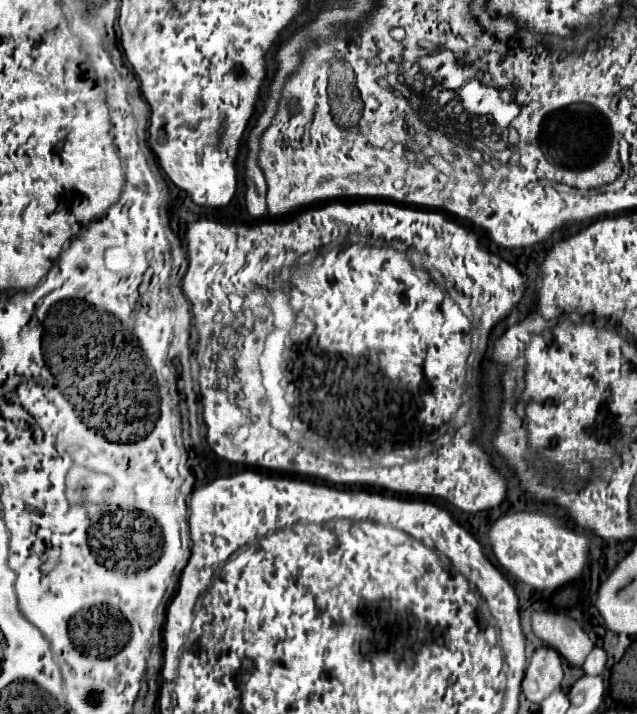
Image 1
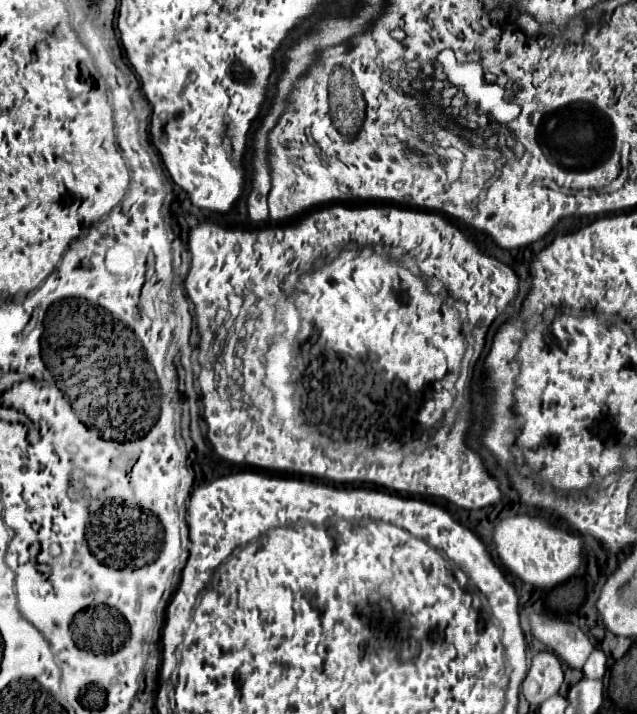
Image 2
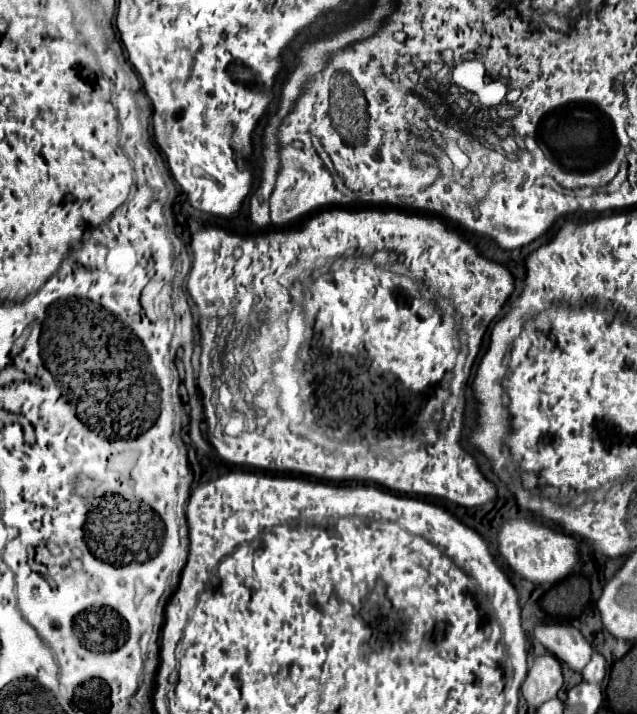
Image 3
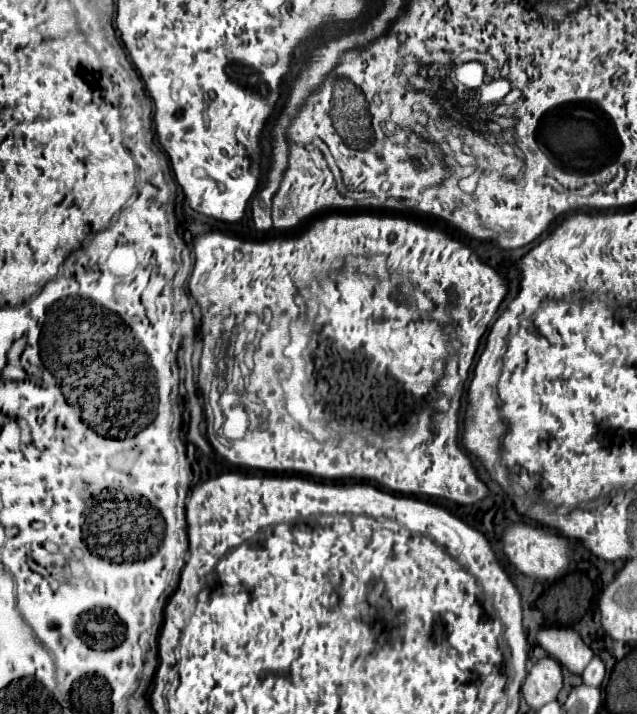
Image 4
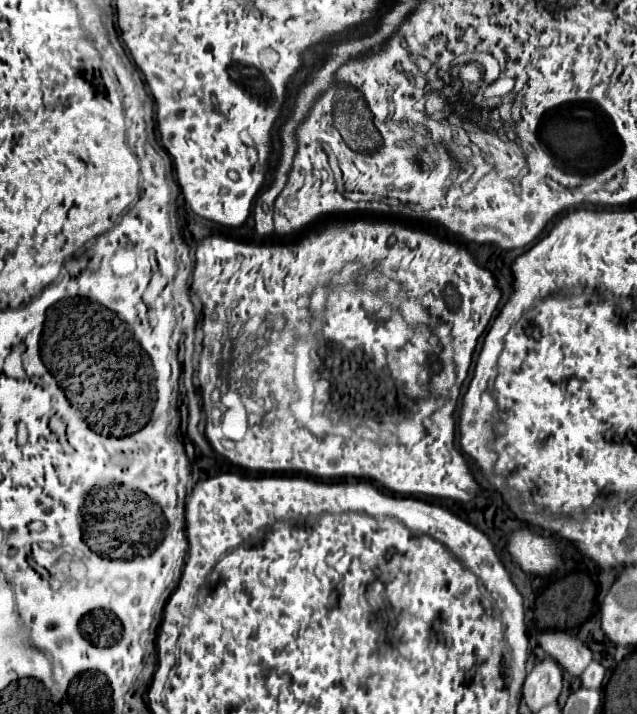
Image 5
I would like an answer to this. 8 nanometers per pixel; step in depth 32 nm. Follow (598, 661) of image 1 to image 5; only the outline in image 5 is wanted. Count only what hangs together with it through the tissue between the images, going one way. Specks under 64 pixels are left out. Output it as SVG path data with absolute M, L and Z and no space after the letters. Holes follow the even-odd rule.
M592 660L580 678L582 678L582 686L600 688L602 680L604 680L604 666L598 660Z

